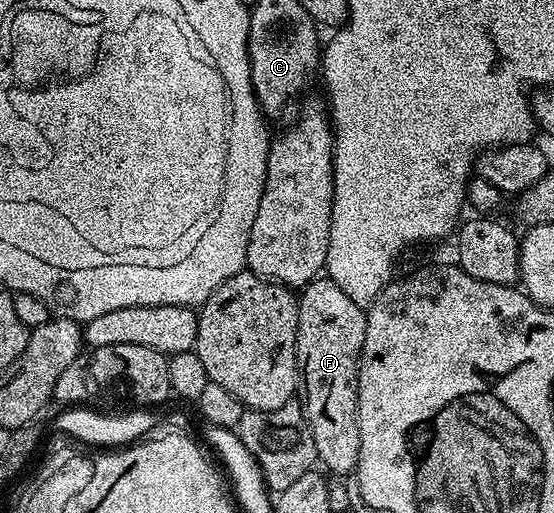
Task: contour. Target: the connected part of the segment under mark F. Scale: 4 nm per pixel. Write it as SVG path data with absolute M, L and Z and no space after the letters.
M322 275L298 297L298 355L304 382L304 412L323 470L353 474L358 468L358 360L364 347L366 314L329 276Z

